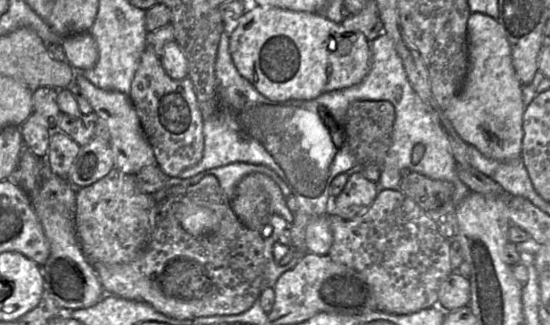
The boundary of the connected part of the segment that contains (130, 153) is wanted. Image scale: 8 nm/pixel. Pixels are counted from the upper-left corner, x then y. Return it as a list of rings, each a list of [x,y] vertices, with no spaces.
[[[75,70],[74,81],[80,86],[98,117],[103,119],[108,126],[109,144],[113,152],[115,168],[124,173],[135,174],[143,167],[157,164],[153,149],[141,126],[130,96],[119,91],[109,91],[96,87],[84,77],[82,71]]]

